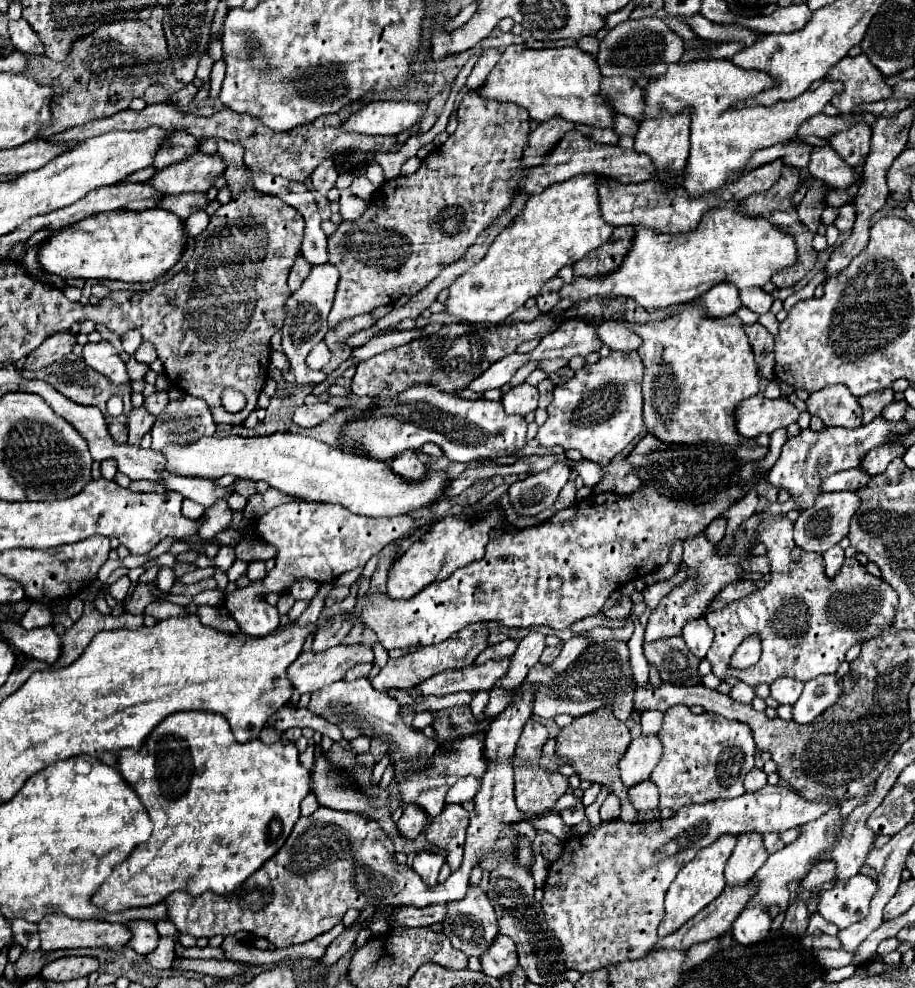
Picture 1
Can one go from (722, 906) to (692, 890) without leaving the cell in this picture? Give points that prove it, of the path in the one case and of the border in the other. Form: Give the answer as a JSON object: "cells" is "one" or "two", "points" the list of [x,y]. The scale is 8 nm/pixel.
{"cells":"two","points":[[660,938],[666,937],[680,929],[683,925],[686,925],[687,921],[690,921],[719,897],[726,889],[726,886]]}

